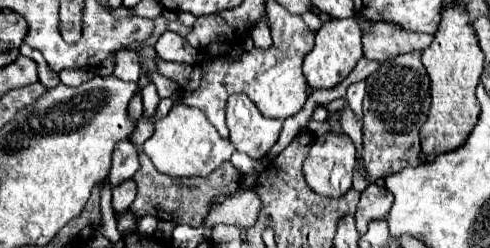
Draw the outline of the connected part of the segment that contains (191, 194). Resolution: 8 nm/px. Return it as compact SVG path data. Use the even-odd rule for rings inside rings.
M141 150L139 152L139 170L135 172L133 180L139 184L139 194L135 198L135 202L131 204L129 212L135 214L137 220L141 220L143 216L151 214L157 216L159 220L171 220L173 224L187 224L187 226L201 226L203 218L207 216L207 208L209 208L209 200L217 194L225 194L225 192L233 192L239 188L239 180L243 178L241 172L231 164L231 162L223 162L223 166L219 166L217 170L213 170L209 176L193 176L193 178L171 178L167 174L159 174L155 170L155 166L151 166L151 160L147 158L147 154Z

